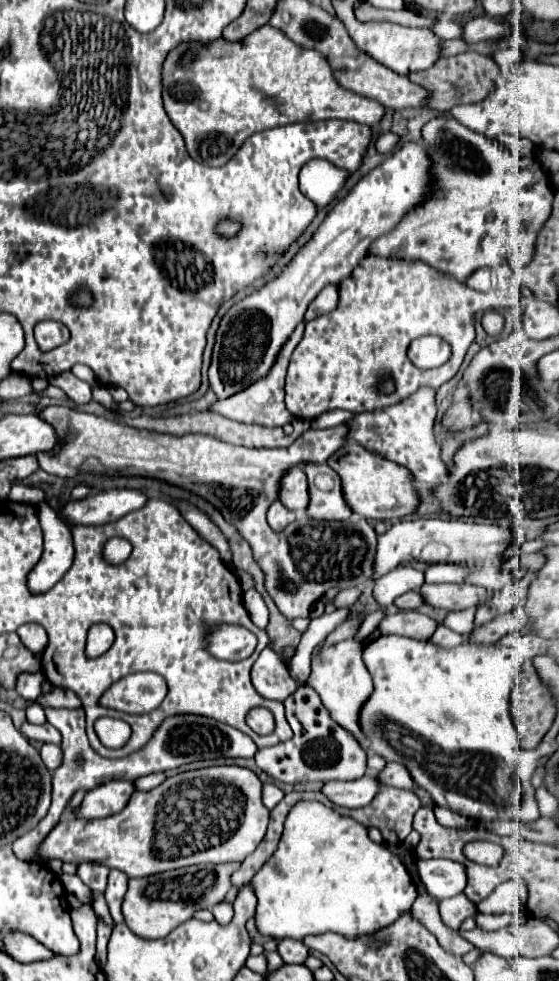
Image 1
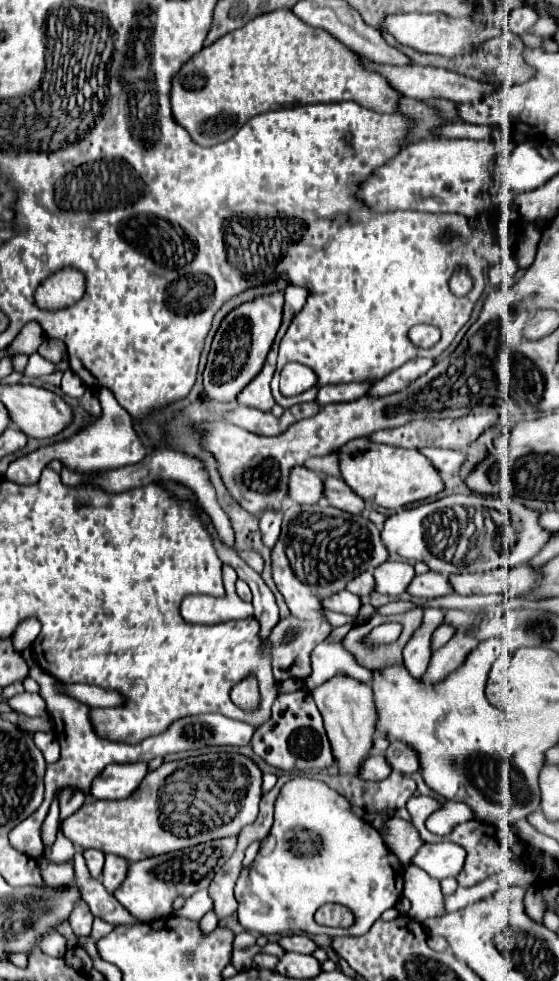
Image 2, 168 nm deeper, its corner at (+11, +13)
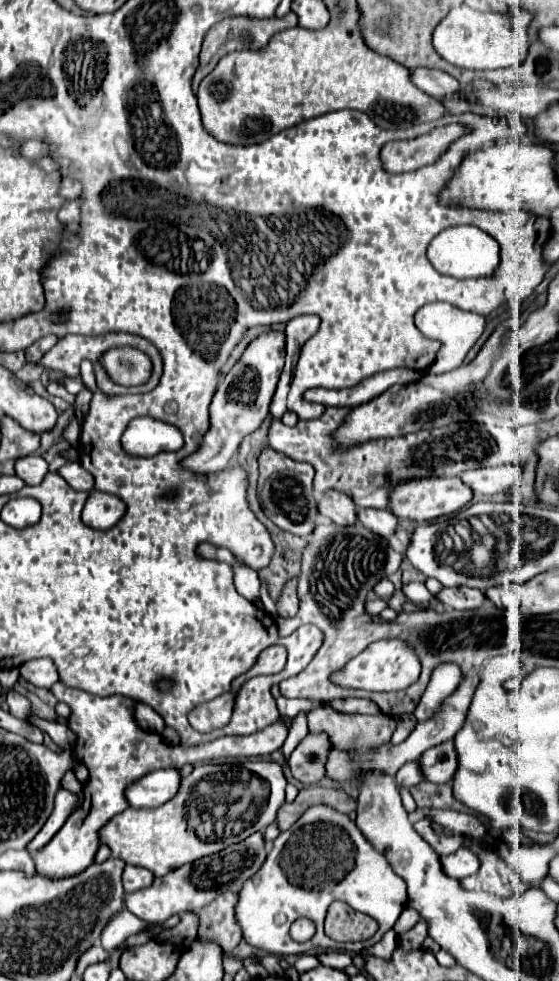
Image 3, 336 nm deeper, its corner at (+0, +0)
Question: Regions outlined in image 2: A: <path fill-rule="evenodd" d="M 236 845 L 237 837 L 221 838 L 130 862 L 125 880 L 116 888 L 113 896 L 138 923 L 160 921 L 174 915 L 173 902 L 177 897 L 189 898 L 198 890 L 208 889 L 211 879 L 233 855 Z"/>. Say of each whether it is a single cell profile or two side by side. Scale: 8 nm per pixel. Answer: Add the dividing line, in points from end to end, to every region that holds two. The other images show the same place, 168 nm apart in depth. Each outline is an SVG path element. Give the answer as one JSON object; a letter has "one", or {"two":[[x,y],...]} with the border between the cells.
{"A":"one"}

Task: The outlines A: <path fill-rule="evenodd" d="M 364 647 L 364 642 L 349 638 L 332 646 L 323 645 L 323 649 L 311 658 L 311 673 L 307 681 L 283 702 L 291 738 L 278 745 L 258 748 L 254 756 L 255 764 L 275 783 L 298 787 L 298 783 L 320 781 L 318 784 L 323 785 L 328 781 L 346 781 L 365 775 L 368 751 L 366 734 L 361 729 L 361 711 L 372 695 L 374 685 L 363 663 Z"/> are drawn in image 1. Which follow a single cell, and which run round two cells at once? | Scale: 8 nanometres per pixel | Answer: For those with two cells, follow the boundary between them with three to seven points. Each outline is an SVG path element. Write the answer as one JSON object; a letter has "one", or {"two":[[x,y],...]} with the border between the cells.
{"A":{"two":[[304,684],[318,695],[329,716],[365,748]]}}

